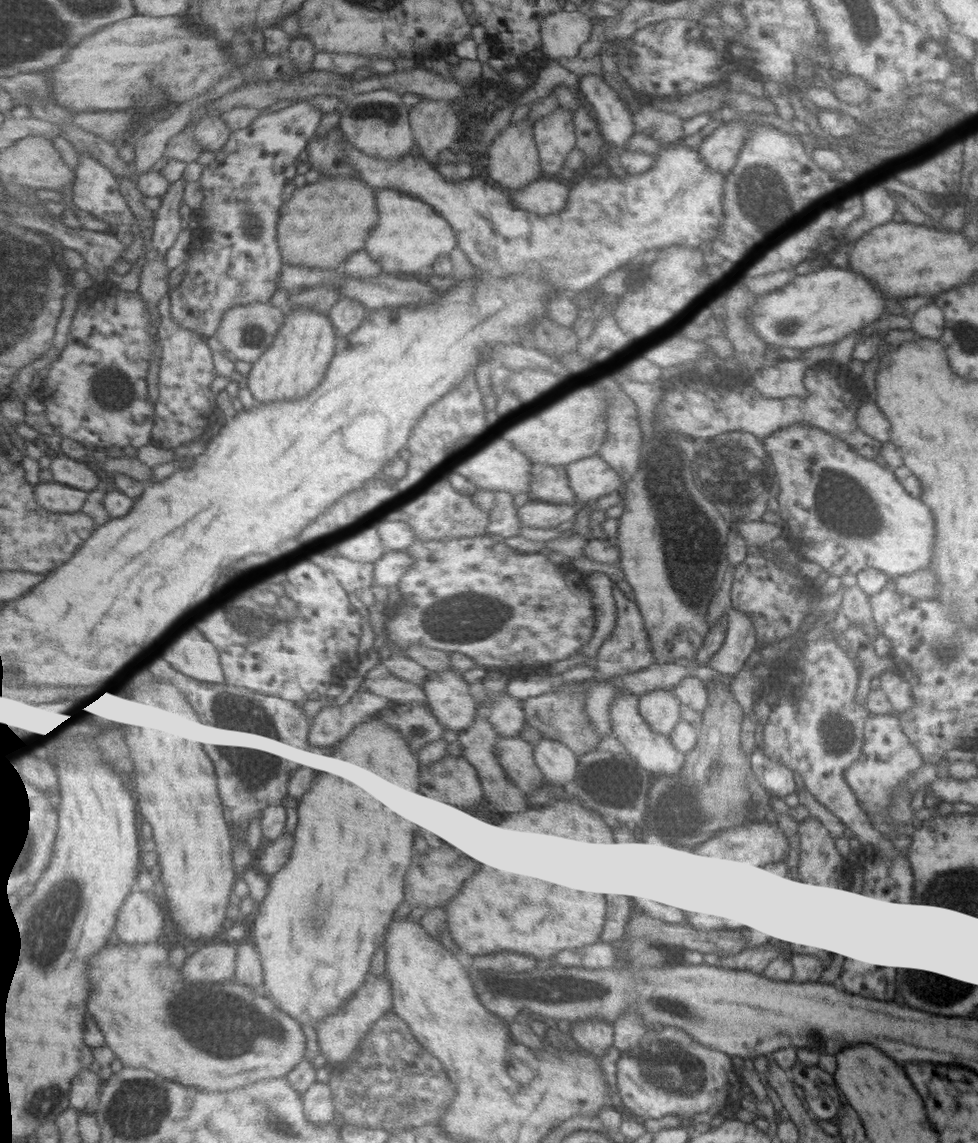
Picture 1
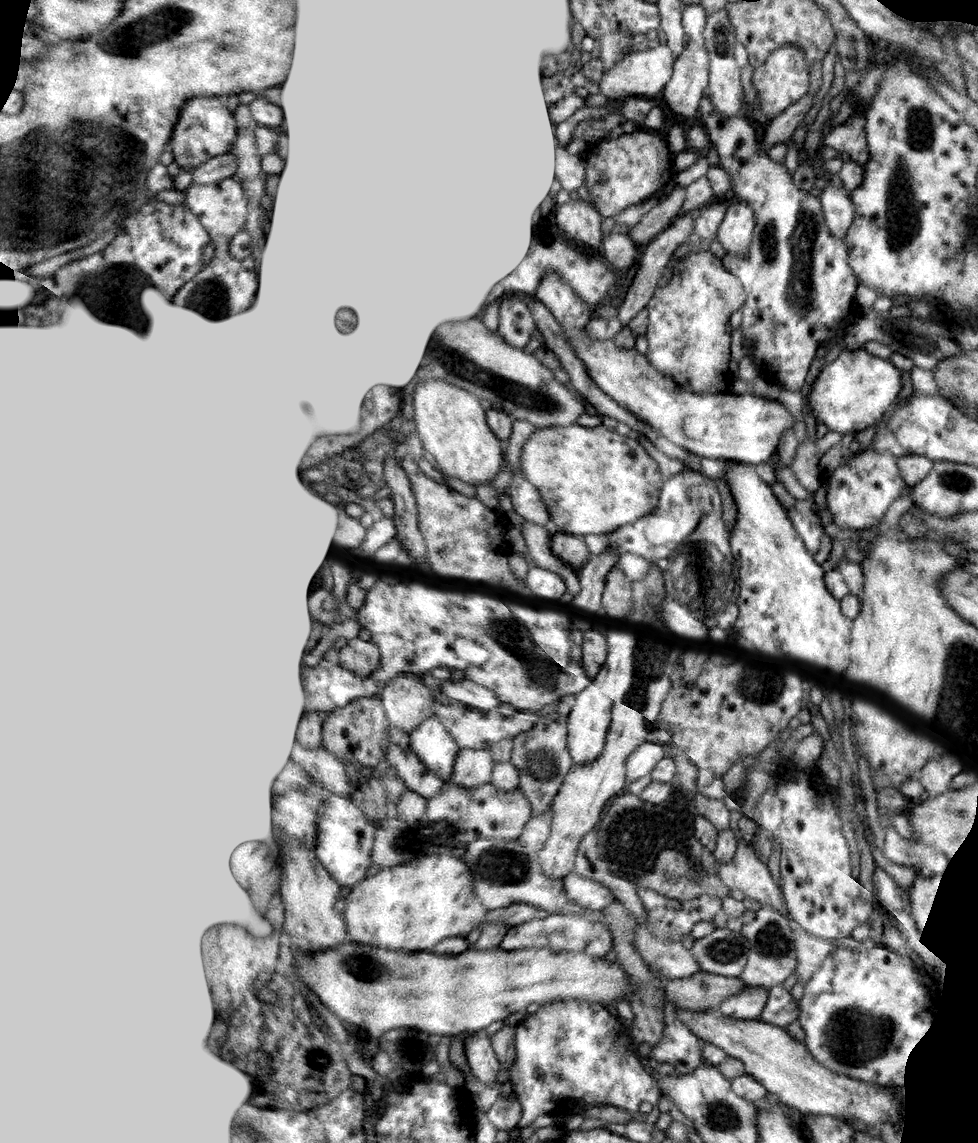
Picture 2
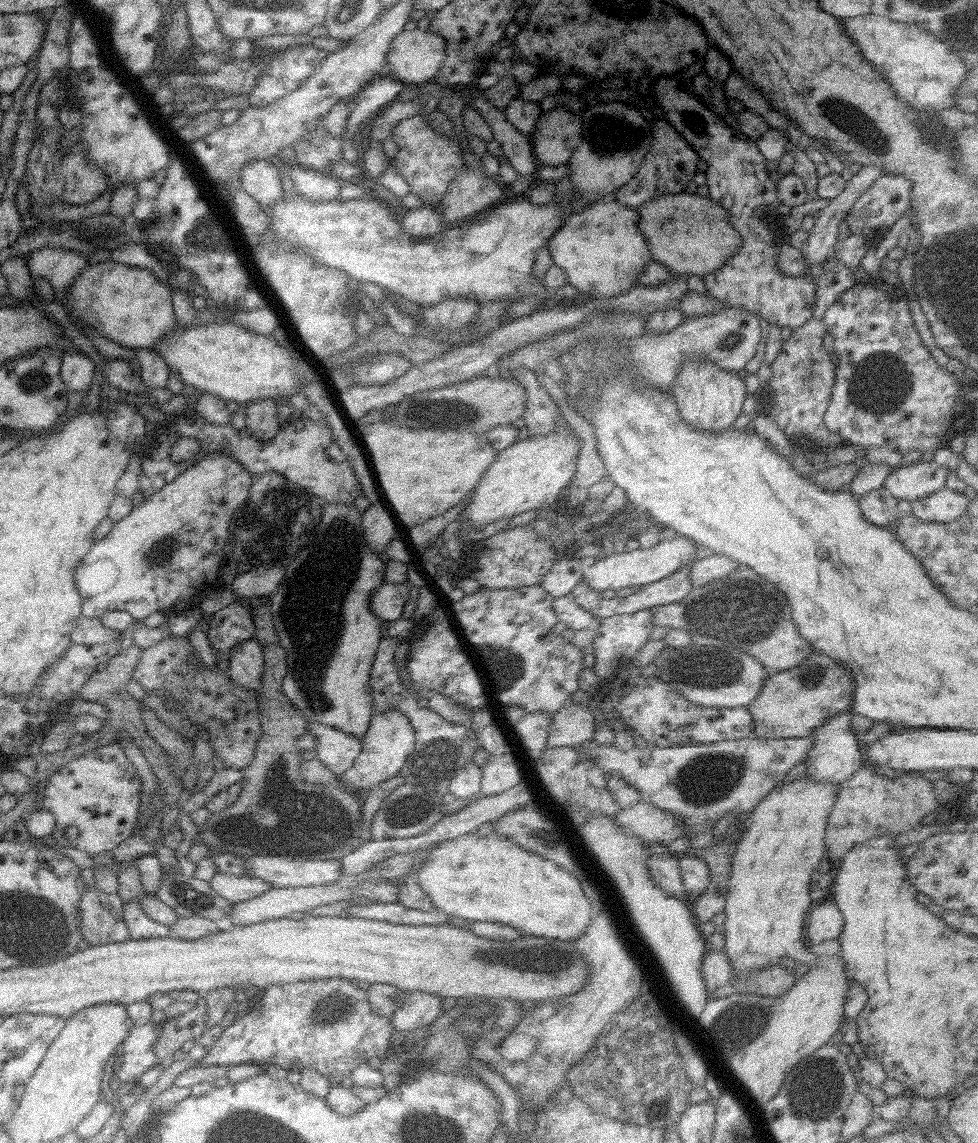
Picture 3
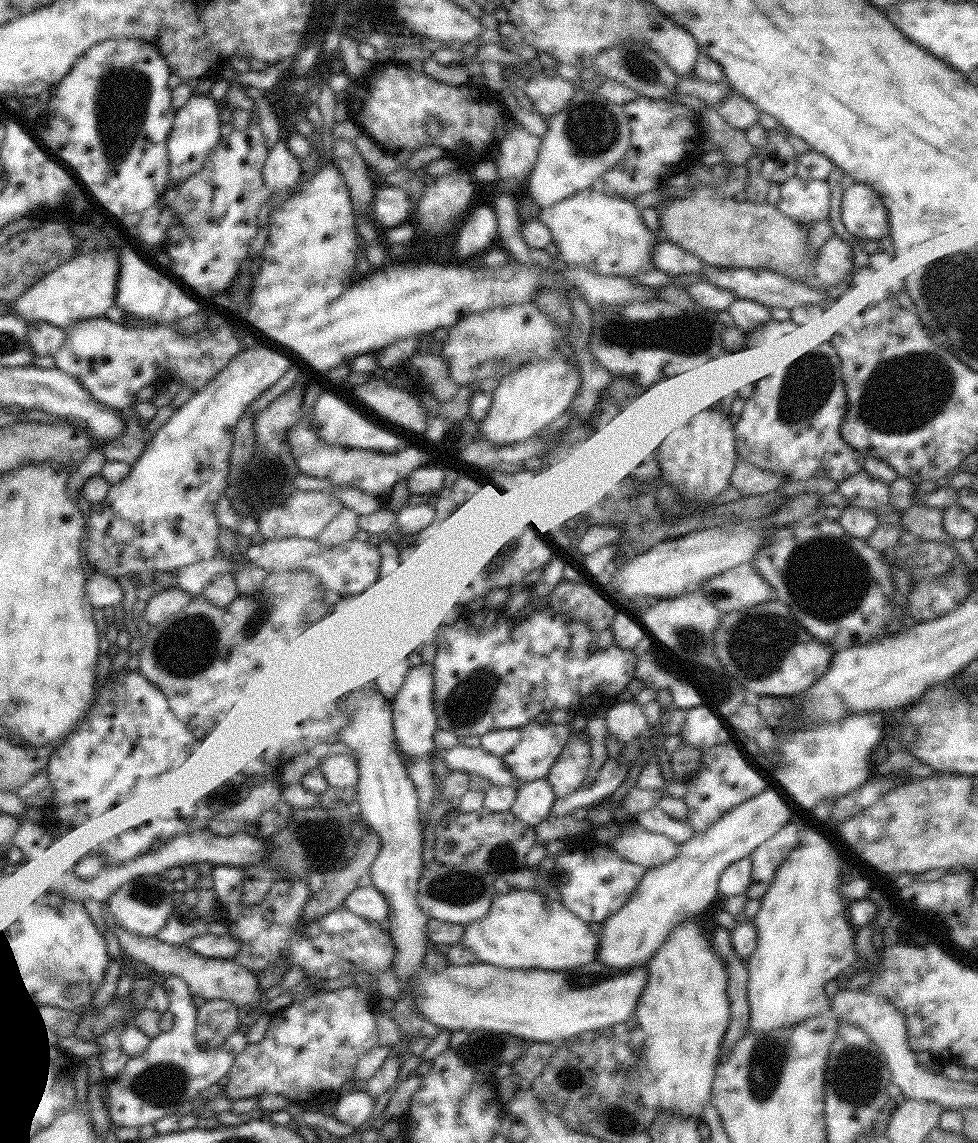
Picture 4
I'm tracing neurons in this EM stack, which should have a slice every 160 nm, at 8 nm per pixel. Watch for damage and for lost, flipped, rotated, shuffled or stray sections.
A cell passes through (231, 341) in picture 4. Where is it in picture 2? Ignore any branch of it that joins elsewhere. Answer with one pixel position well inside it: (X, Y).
(859, 493)

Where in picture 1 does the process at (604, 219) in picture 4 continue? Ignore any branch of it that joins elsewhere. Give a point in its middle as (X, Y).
(408, 236)

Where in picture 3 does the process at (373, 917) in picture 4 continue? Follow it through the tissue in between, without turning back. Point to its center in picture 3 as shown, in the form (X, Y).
(284, 873)

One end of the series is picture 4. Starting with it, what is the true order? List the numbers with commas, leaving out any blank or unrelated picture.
4, 2, 3, 1

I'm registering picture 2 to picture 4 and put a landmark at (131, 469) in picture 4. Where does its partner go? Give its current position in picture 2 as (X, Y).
(819, 580)

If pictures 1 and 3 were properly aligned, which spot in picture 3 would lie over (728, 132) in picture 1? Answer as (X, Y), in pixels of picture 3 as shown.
(233, 148)

